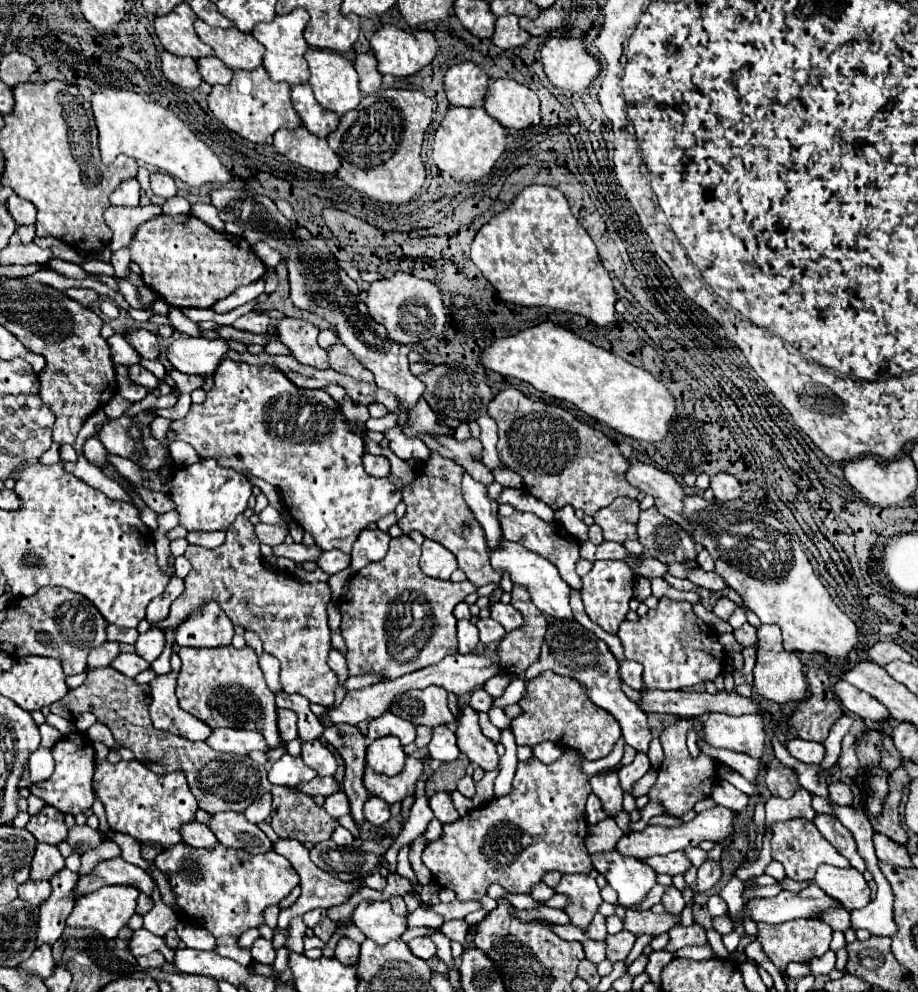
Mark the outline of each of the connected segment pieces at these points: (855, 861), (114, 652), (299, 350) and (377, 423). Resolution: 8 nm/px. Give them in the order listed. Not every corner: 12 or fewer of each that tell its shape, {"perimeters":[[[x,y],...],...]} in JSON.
{"perimeters":[[[816,815],[814,825],[850,861],[866,871],[856,841],[836,817]],[[106,641],[90,651],[88,667],[108,667],[120,645]],[[282,317],[278,335],[310,367],[330,367],[318,345],[320,329]],[[388,413],[380,419],[368,419],[368,431],[386,431],[398,425],[398,417]]]}

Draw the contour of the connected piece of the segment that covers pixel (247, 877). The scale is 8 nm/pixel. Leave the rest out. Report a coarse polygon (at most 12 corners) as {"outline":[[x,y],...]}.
{"outline":[[178,843],[154,865],[176,911],[242,965],[238,937],[300,881],[274,851]]}

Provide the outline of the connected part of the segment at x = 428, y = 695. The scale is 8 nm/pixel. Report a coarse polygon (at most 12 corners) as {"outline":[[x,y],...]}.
{"outline":[[434,685],[398,695],[390,711],[414,725],[454,721]]}

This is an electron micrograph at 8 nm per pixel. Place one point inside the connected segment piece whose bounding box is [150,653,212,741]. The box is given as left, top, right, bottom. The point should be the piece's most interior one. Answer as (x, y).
(166, 714)

